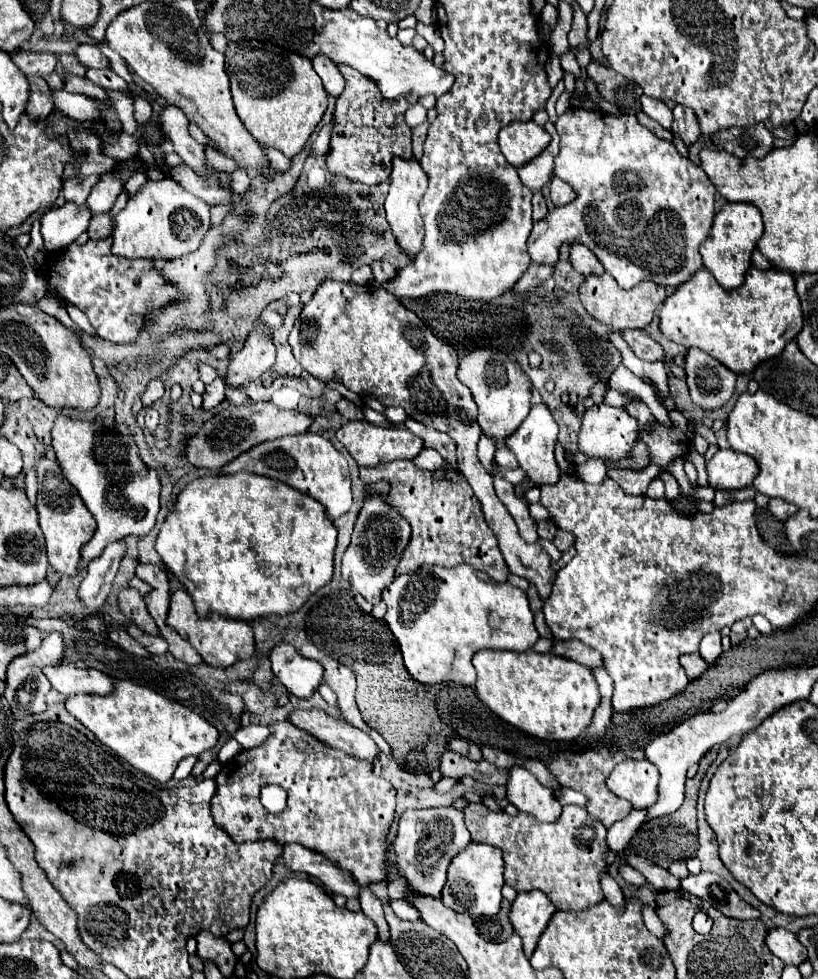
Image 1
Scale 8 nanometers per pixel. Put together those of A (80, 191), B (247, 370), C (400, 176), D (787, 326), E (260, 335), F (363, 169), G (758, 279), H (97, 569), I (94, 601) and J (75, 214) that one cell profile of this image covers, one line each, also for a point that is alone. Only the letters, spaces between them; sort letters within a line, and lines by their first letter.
A
B E
C
D G
F
H I
J

